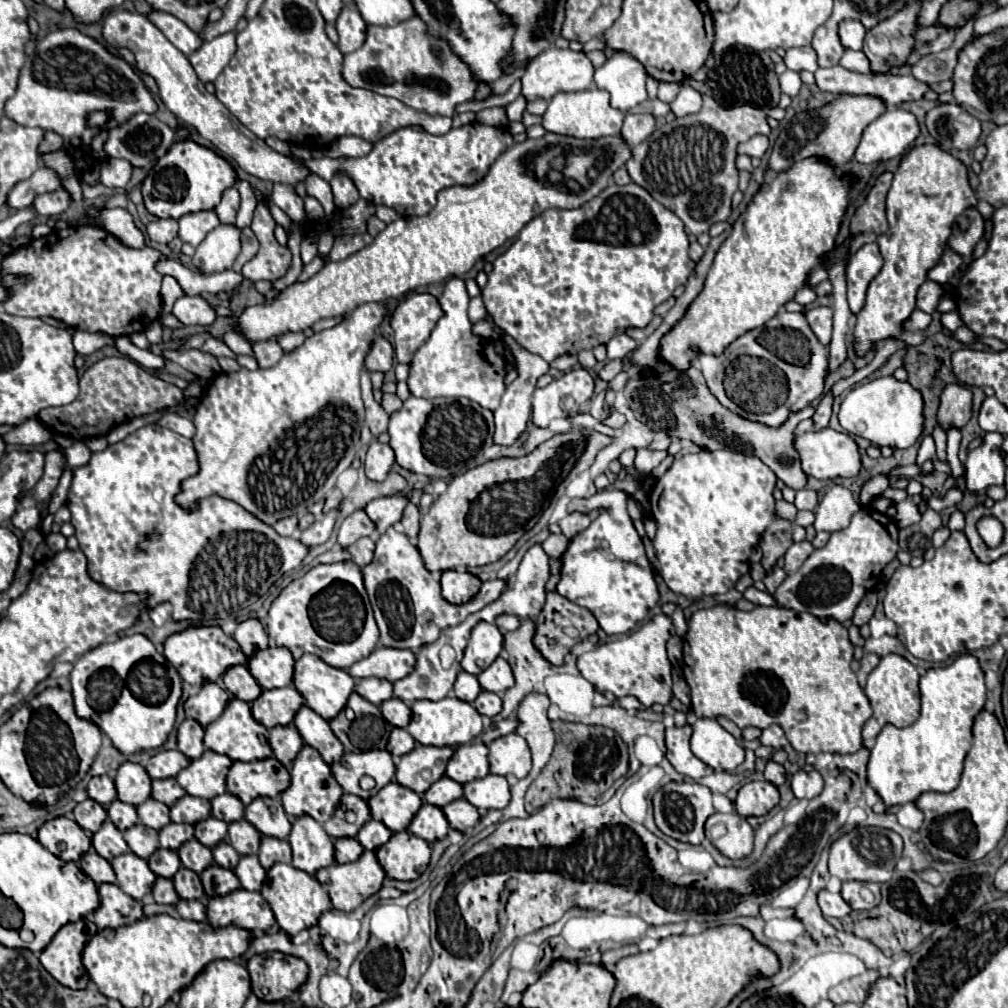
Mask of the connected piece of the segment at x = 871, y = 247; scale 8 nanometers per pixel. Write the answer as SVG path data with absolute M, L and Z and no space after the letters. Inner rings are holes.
M877 243L863 245L847 266L847 301L853 314L857 314L865 305L867 288L871 279L881 271L883 257Z

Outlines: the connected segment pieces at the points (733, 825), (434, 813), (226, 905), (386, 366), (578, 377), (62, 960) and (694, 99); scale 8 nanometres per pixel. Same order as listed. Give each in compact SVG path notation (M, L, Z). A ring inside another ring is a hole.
M715 813L705 831L709 833L709 829L717 823L723 823L727 829L719 839L711 839L713 847L717 847L721 855L729 859L743 859L753 851L753 829L747 819L743 819L739 813Z
M423 803L413 817L413 821L409 825L409 831L413 835L425 839L427 843L433 843L433 841L443 839L447 835L449 823L447 823L447 819L445 819L445 815L439 807Z
M235 889L227 895L207 897L207 921L213 927L235 925L247 931L267 931L275 925L275 917L267 901L257 891Z
M377 333L371 343L371 349L365 357L365 367L369 371L383 371L383 373L387 373L393 367L393 347L381 333Z
M571 369L559 379L553 379L547 387L533 393L533 421L539 427L547 427L551 419L569 417L579 411L579 405L593 395L595 379L587 369Z
M87 919L63 925L39 955L43 967L65 987L83 989L89 975L81 963L81 951L95 933L97 925Z
M683 85L681 91L677 93L677 97L669 103L669 107L675 113L675 117L683 117L683 115L695 113L701 107L701 93L695 91L693 87Z

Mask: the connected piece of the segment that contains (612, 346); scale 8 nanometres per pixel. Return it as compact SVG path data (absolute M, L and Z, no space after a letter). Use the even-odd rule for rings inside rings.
M619 333L615 335L609 343L607 343L607 357L609 359L619 359L619 357L627 357L631 351L637 349L637 343L625 335L625 333Z

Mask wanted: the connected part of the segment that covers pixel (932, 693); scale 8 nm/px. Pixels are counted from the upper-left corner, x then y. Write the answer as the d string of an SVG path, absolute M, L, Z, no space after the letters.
M961 655L947 667L929 669L919 687L919 719L903 729L883 727L867 763L867 781L887 807L917 801L925 791L949 793L959 785L963 759L971 747L973 719L985 705L983 671L973 655Z

